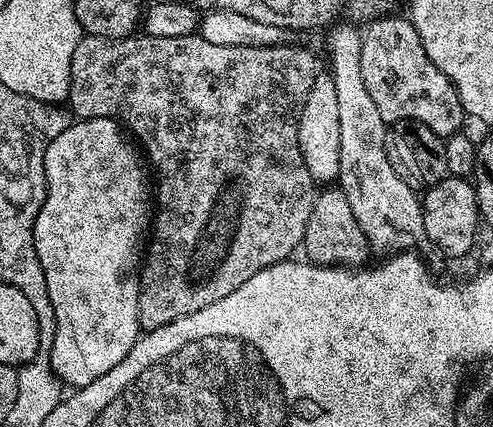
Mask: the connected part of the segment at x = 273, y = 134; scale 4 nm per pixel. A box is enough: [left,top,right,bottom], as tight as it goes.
[67,33,319,332]

